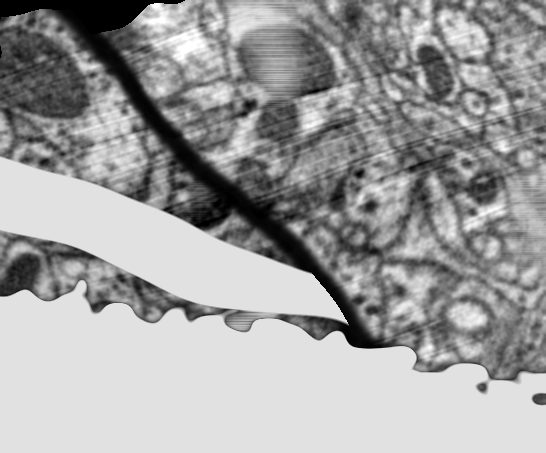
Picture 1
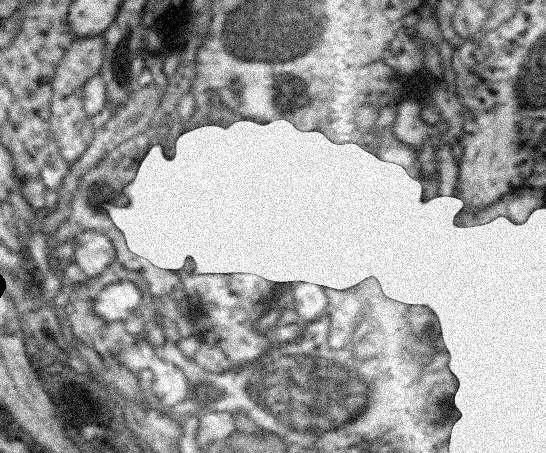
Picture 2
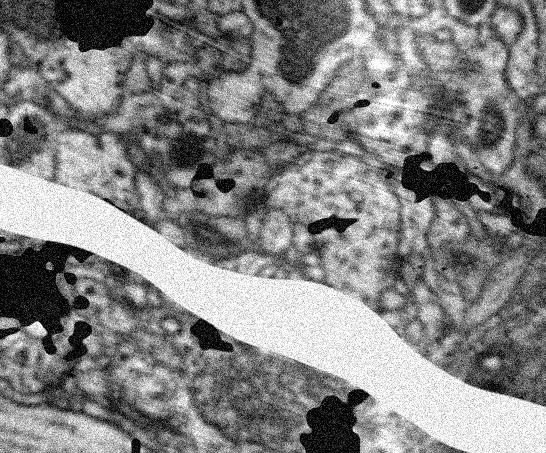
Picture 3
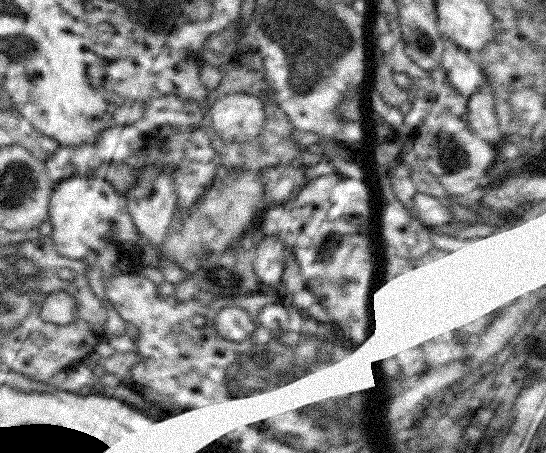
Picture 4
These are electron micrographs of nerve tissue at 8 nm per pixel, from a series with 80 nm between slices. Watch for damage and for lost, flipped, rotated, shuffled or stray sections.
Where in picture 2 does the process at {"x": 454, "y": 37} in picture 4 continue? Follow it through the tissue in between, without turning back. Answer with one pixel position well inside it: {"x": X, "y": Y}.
{"x": 95, "y": 5}

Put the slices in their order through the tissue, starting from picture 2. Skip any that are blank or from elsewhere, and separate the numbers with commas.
2, 1, 3, 4

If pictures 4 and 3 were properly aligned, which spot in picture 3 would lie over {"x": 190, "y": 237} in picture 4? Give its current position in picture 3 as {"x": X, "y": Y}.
{"x": 186, "y": 200}

